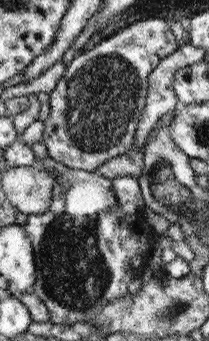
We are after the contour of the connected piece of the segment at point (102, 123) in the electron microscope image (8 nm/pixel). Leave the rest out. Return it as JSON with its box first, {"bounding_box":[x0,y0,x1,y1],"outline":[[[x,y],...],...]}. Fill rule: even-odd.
{"bounding_box":[40,17,178,171],"outline":[[[159,17],[135,21],[99,42],[93,48],[75,54],[48,94],[49,114],[42,122],[40,141],[49,158],[70,169],[92,171],[106,160],[127,153],[134,146],[136,124],[142,115],[148,74],[178,46],[168,25]]]}

